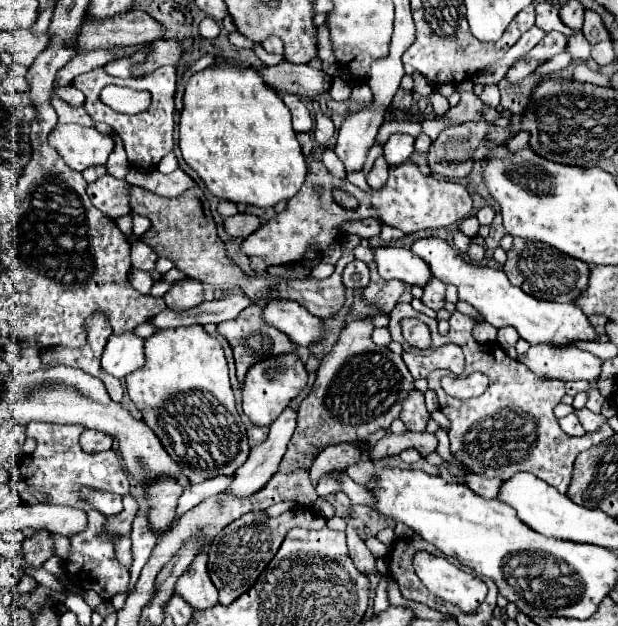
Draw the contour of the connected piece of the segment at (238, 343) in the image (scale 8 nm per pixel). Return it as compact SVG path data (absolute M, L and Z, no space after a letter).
M248 305L236 319L230 319L230 321L224 321L218 325L218 333L226 337L226 341L230 343L232 351L234 351L234 363L236 363L236 375L238 375L238 381L244 379L246 371L250 369L250 365L254 365L254 361L258 359L268 359L270 355L280 355L280 353L288 353L288 351L294 351L294 343L290 343L290 337L282 331L278 331L276 327L270 327L264 319L262 319L262 305Z

